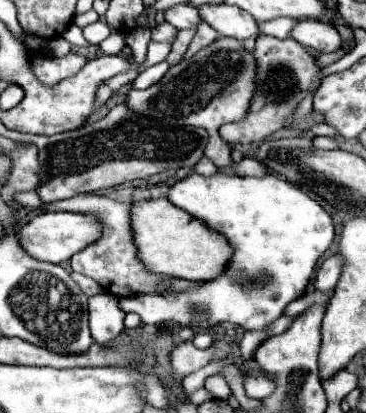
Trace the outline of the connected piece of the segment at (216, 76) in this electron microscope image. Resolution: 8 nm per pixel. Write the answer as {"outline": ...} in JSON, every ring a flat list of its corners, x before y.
{"outline":[[219,37,209,47,201,49,191,59,183,59,179,65,173,65,161,81,143,91,129,89,125,105,131,111,137,111,149,119,161,119,163,123,193,125,203,127,209,133,209,143,205,155,221,169,229,167,237,175,265,175,265,165,255,159,241,159,233,163,231,147,219,135,219,127,231,121,241,121,247,115,251,97,255,91,255,59,249,51,243,49,241,41]]}

